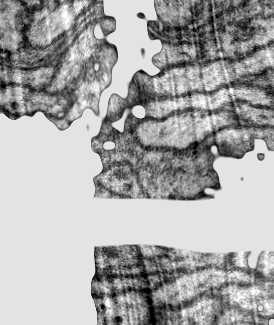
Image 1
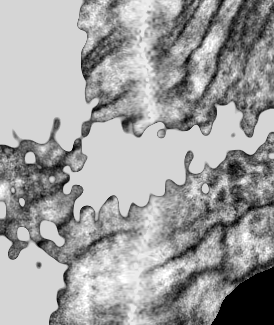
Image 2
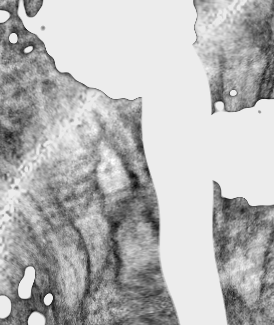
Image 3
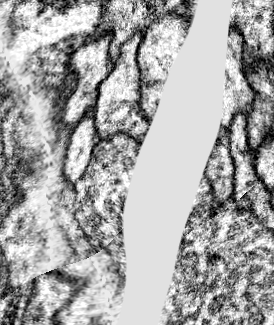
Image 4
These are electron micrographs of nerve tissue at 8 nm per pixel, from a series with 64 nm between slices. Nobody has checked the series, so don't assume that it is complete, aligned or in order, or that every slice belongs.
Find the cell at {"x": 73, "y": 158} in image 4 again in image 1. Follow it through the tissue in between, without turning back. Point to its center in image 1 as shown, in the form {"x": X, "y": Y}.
{"x": 191, "y": 127}

